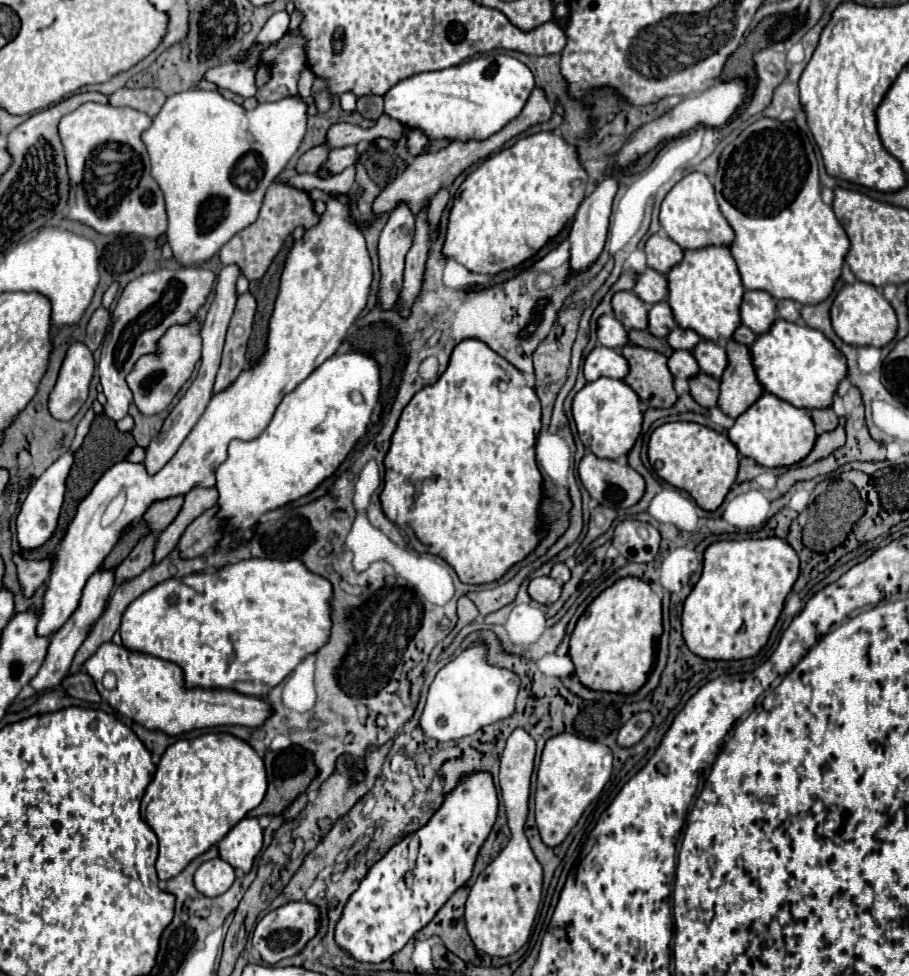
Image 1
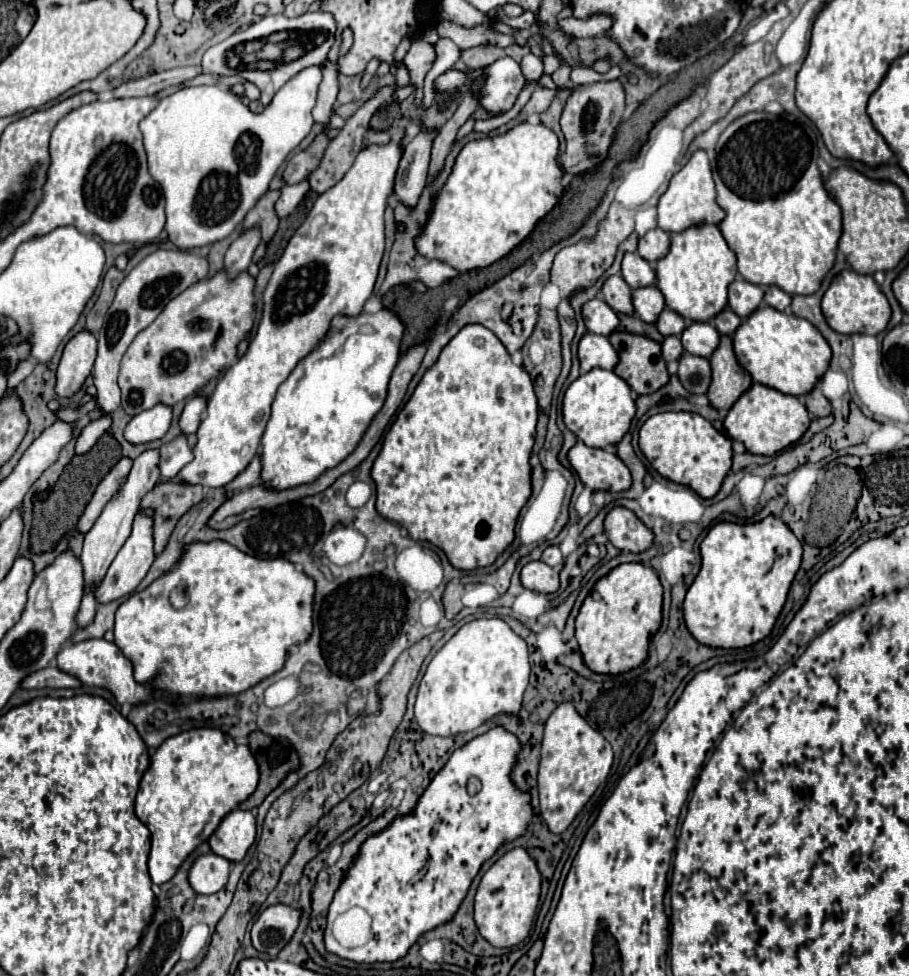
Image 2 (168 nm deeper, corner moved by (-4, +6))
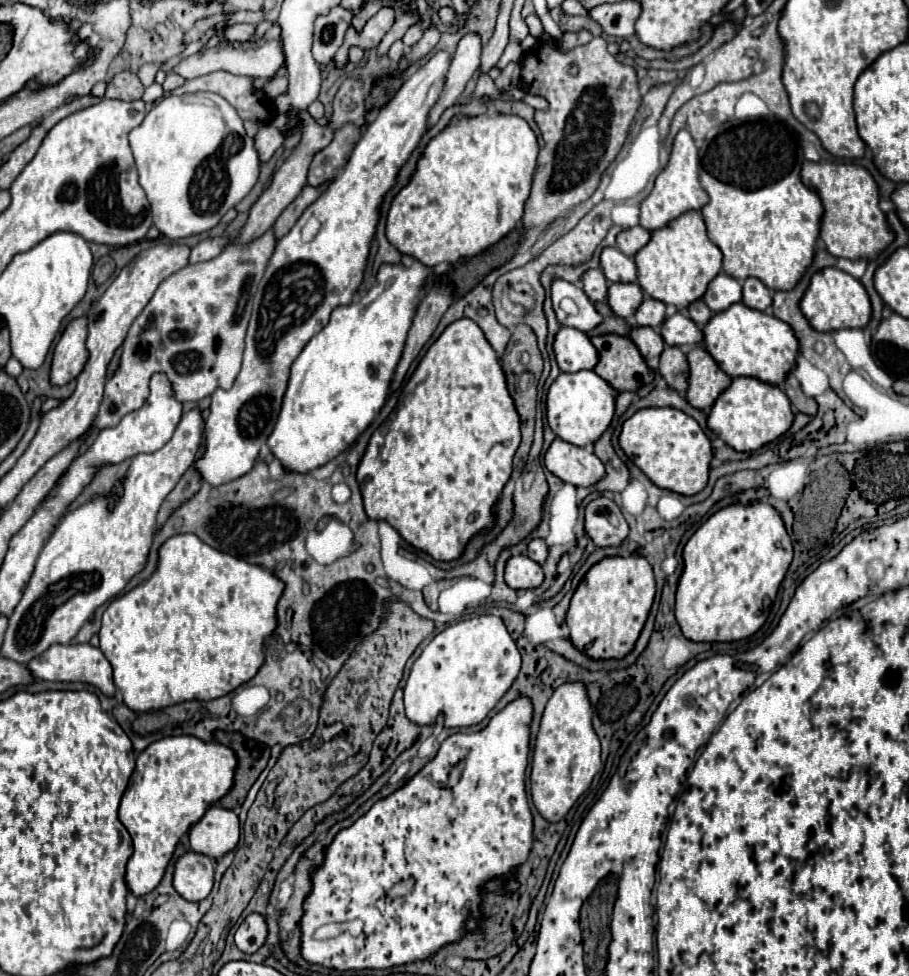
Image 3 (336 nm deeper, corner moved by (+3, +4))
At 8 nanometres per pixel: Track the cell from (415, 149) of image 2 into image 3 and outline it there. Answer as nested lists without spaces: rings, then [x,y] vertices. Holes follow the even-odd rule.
[[[465,32],[465,36],[461,38],[461,42],[457,46],[455,56],[453,56],[443,96],[439,98],[439,104],[435,104],[435,108],[431,110],[429,126],[433,126],[439,120],[439,116],[443,114],[445,108],[449,108],[451,104],[455,104],[459,100],[459,96],[465,90],[471,76],[475,72],[479,72],[479,68],[481,68],[481,50],[483,50],[481,36],[477,32]]]

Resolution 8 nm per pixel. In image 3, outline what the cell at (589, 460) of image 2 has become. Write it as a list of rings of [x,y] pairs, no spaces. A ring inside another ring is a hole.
[[[555,438],[545,452],[545,468],[573,486],[593,486],[605,476],[603,462],[589,450]]]

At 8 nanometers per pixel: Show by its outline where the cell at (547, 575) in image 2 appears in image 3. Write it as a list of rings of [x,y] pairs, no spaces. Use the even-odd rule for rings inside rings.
[[[511,556],[505,564],[505,582],[513,590],[537,588],[543,582],[543,570],[529,556]]]

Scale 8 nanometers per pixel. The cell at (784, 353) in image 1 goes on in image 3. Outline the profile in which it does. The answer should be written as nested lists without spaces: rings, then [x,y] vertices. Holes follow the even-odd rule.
[[[741,302],[711,316],[703,326],[703,342],[717,366],[731,378],[751,376],[769,384],[781,384],[787,372],[795,366],[799,354],[799,342],[787,324],[775,320],[771,314],[747,308]]]

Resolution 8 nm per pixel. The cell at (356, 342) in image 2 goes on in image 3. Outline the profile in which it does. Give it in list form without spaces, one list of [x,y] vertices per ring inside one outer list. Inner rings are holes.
[[[413,260],[411,266],[381,264],[375,286],[371,286],[359,302],[335,308],[331,312],[329,324],[307,342],[307,346],[291,366],[289,388],[285,392],[273,434],[269,436],[271,452],[281,460],[285,470],[311,472],[331,462],[333,458],[343,454],[381,412],[397,362],[403,354],[407,332],[421,302],[423,286],[431,272],[433,268],[423,266],[419,260]]]

